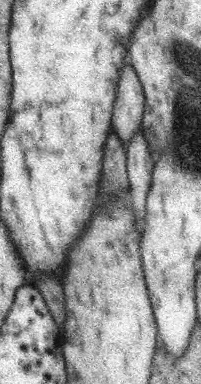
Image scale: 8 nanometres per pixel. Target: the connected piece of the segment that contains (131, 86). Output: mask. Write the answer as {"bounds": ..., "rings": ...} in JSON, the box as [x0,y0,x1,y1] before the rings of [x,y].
{"bounds":[111,58,144,145],"rings":[[[127,58],[121,70],[111,124],[111,130],[118,135],[122,143],[128,145],[134,133],[143,128],[144,111],[143,86]]]}

